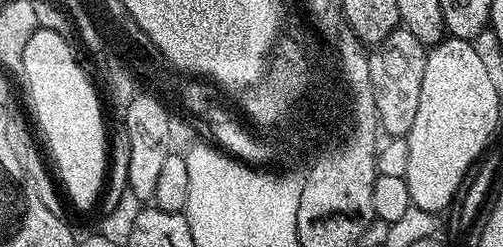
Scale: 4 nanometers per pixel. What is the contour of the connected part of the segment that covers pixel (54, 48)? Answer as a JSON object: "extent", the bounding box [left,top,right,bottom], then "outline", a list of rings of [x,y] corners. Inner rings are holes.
{"extent":[21,28,106,209],"outline":[[[38,28],[25,44],[23,63],[24,73],[21,84],[26,84],[26,97],[34,112],[34,121],[50,148],[50,157],[58,168],[58,177],[70,196],[70,201],[78,209],[90,209],[102,193],[102,180],[106,177],[106,125],[102,122],[102,105],[98,93],[90,82],[88,74],[82,70],[78,57],[74,54],[71,42],[54,31]]]}

